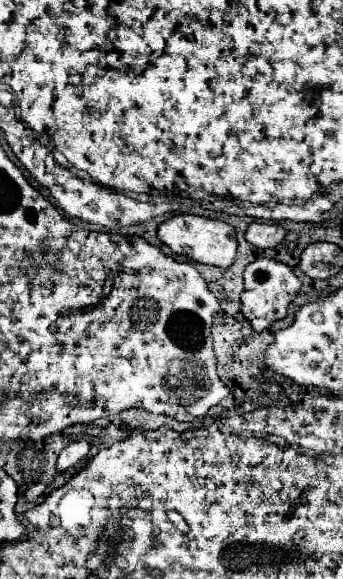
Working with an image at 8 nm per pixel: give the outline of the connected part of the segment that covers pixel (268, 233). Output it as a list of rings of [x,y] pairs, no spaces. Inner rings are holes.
[[[252,222],[246,230],[246,240],[258,248],[274,248],[284,240],[284,234],[282,226]]]

